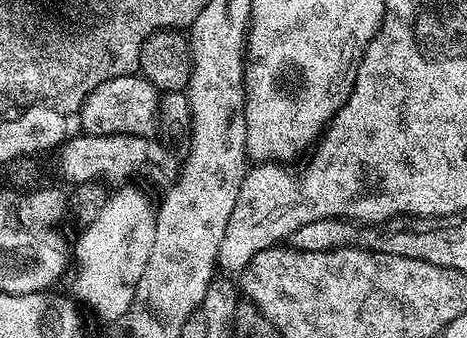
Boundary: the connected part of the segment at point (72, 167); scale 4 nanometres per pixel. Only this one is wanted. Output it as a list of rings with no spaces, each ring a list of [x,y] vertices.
[[[73,134],[69,139],[61,143],[60,147],[56,149],[55,155],[57,155],[57,172],[69,183],[69,186],[76,186],[92,180],[129,182],[132,181],[129,180],[132,176],[146,176],[153,184],[168,186],[177,179],[179,171],[178,157],[171,155],[160,139],[148,136],[87,136]]]

